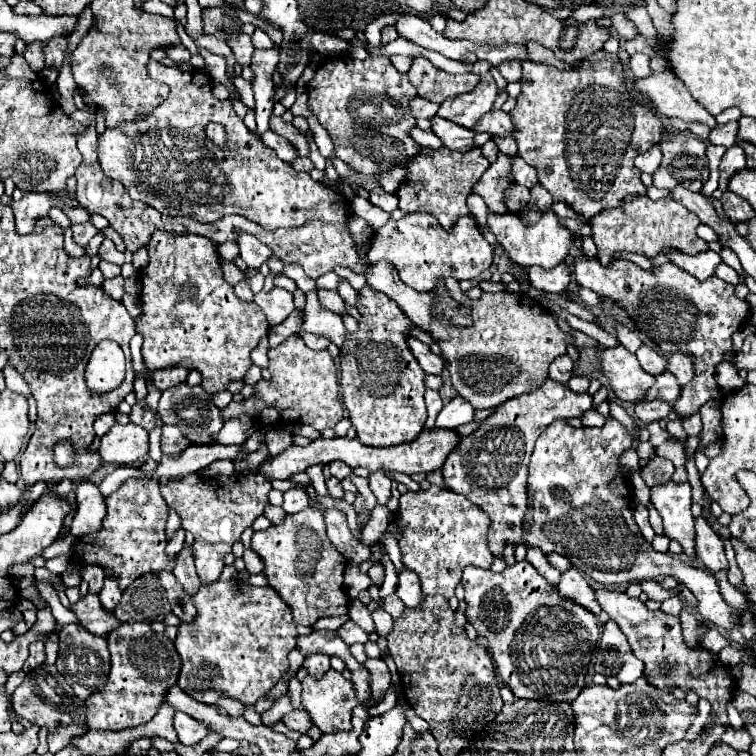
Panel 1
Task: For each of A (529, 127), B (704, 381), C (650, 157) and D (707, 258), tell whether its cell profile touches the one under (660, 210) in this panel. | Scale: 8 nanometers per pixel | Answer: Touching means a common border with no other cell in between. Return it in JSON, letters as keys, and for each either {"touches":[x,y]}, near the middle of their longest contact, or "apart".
{"A":{"touches":[628,197]},"B":{"touches":[602,263]},"C":"apart","D":{"touches":[684,252]}}

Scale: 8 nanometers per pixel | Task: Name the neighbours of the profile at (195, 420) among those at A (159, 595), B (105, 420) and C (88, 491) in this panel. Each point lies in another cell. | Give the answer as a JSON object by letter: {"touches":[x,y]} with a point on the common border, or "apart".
{"A":"apart","B":"apart","C":"apart"}

